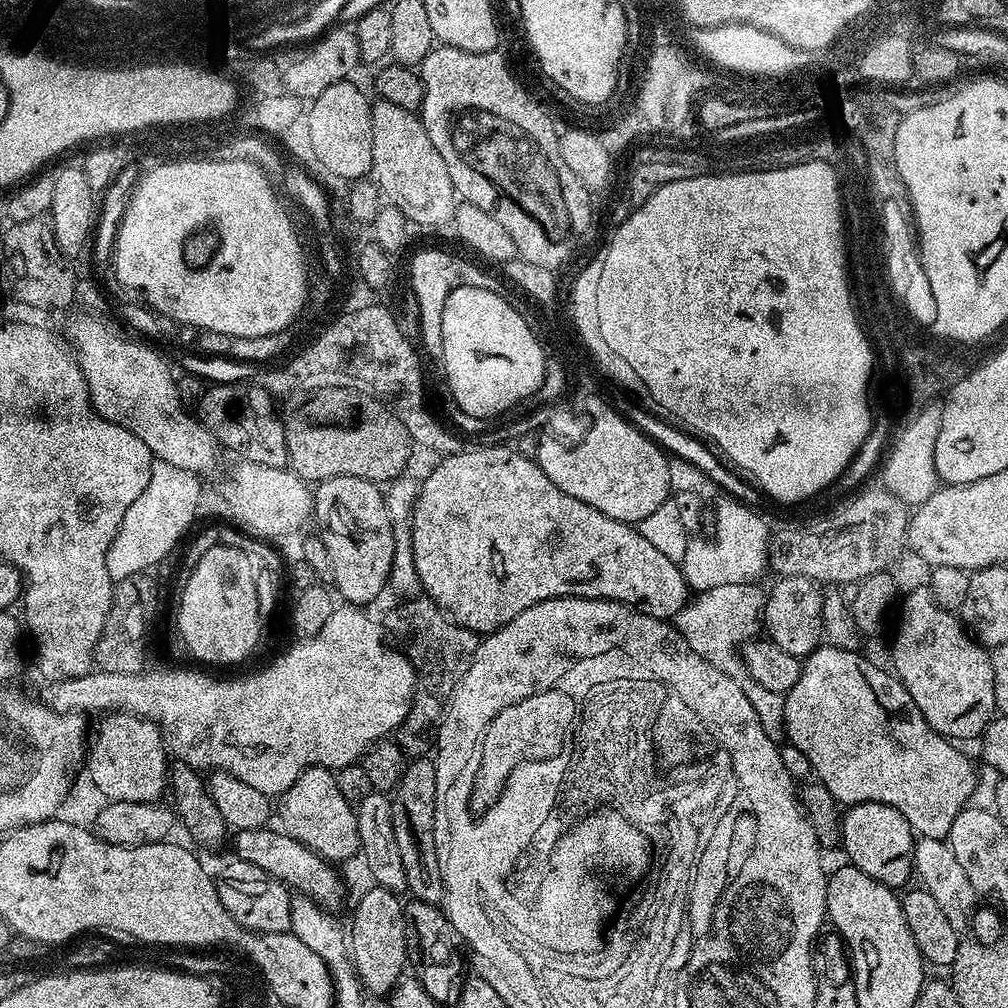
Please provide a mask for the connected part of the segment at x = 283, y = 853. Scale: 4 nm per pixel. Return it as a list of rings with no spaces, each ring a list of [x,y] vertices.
[[[265,826],[258,830],[236,832],[235,859],[261,867],[266,874],[283,881],[289,889],[295,890],[301,897],[308,897],[325,909],[335,910],[344,896],[344,884],[340,881],[339,874],[332,869],[335,867],[316,852],[311,852],[302,842],[289,836],[287,832],[283,830],[271,832],[270,829],[271,827]]]

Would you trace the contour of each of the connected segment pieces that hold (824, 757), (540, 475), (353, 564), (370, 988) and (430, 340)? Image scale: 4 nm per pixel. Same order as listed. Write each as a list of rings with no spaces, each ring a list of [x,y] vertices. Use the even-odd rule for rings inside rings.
[[[821,646],[806,657],[800,667],[798,682],[794,682],[792,689],[784,696],[784,727],[787,739],[796,745],[798,750],[802,750],[803,754],[806,754],[812,763],[815,779],[824,784],[826,790],[830,790],[830,794],[834,794],[837,805],[851,806],[862,802],[882,802],[886,806],[894,806],[894,810],[898,810],[906,818],[906,822],[910,822],[912,831],[916,833],[917,837],[947,841],[954,820],[964,808],[969,807],[971,800],[968,799],[976,792],[976,768],[968,761],[966,753],[959,752],[956,749],[959,747],[953,741],[946,739],[945,736],[939,736],[926,722],[926,718],[922,718],[922,710],[918,710],[918,706],[914,706],[914,698],[910,698],[906,686],[902,686],[899,678],[893,675],[887,667],[885,667],[886,669],[879,668],[874,661],[867,660],[866,657],[859,656],[859,654],[860,652],[856,650]]]
[[[496,444],[493,448],[476,448],[473,452],[461,450],[443,457],[441,464],[432,468],[432,473],[425,478],[424,484],[419,485],[416,493],[416,503],[412,506],[410,517],[410,535],[412,537],[412,553],[414,554],[414,570],[418,570],[418,578],[423,595],[444,611],[444,615],[455,624],[466,626],[477,634],[497,632],[506,622],[518,618],[522,610],[534,606],[543,600],[552,600],[556,596],[584,596],[587,600],[617,600],[620,604],[630,604],[640,611],[659,620],[671,621],[688,604],[690,589],[684,569],[679,563],[671,561],[662,554],[657,547],[642,536],[639,527],[623,524],[606,514],[602,510],[594,510],[586,502],[558,490],[550,478],[540,469],[535,459],[524,457],[515,447],[503,448]]]
[[[335,476],[319,481],[314,488],[314,520],[324,527],[322,539],[326,554],[330,554],[330,566],[338,596],[340,591],[339,599],[352,606],[368,606],[364,604],[378,599],[380,591],[388,588],[388,575],[396,553],[396,528],[392,515],[388,512],[388,501],[381,485],[353,476]]]
[[[372,886],[366,891],[356,904],[352,916],[352,926],[348,928],[348,943],[353,966],[358,973],[363,989],[374,996],[386,996],[396,987],[403,975],[402,968],[407,965],[405,918],[403,903],[397,893],[389,891],[388,888]]]
[[[424,246],[420,252],[410,257],[408,266],[410,277],[410,290],[416,295],[417,310],[419,312],[418,340],[423,351],[439,357],[442,346],[442,310],[446,306],[446,298],[455,288],[474,286],[475,288],[488,288],[491,292],[500,292],[502,286],[492,276],[487,276],[480,268],[475,268],[468,260],[455,256],[452,252],[443,252],[440,248]]]

